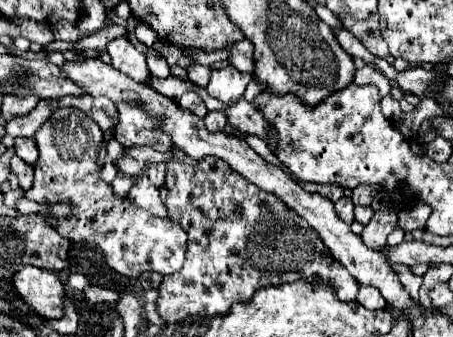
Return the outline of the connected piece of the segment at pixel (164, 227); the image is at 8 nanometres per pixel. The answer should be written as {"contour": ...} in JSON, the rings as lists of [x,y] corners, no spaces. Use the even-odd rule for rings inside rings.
{"contour":[[[55,110],[53,118],[35,134],[39,160],[35,162],[35,182],[27,190],[27,198],[45,204],[71,200],[75,206],[73,216],[63,222],[53,218],[55,230],[75,244],[101,250],[105,264],[127,278],[139,278],[143,272],[167,276],[181,270],[187,250],[185,230],[169,218],[157,218],[111,192],[111,186],[99,178],[95,164],[101,138],[103,130],[81,110]]]}

